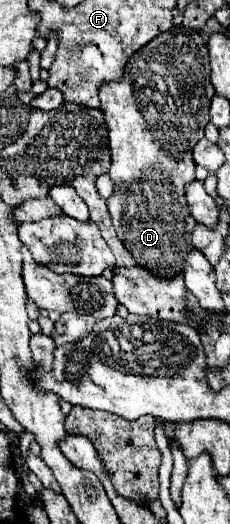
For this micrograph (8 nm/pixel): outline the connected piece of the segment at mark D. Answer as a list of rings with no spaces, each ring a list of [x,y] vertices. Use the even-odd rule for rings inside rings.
[[[172,27],[154,37],[130,57],[124,75],[118,81],[100,85],[100,111],[104,113],[112,159],[108,173],[114,181],[114,195],[106,205],[118,239],[142,267],[160,277],[180,275],[184,257],[192,249],[190,237],[196,221],[188,211],[184,185],[196,179],[192,147],[204,137],[204,127],[210,121],[208,107],[212,95],[214,87],[210,83],[208,49],[198,31],[186,27]]]

